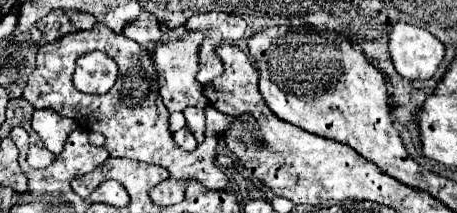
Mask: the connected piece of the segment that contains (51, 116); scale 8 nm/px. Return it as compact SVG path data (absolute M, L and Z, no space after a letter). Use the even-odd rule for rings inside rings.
M35 110L31 116L31 126L53 154L59 154L67 136L77 128L73 118L65 118L53 110Z

